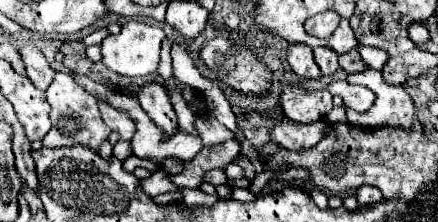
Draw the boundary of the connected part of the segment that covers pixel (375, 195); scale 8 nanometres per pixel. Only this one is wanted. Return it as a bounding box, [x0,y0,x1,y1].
[357,185,383,205]

